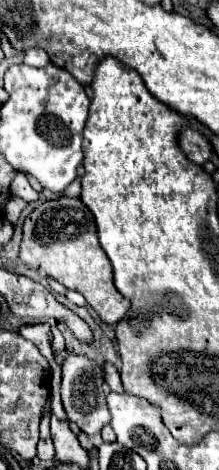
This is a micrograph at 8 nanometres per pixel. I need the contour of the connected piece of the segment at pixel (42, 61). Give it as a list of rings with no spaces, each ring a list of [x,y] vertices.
[[[32,48],[32,50],[28,50],[26,52],[26,56],[24,56],[24,64],[28,64],[28,66],[46,66],[46,64],[50,64],[50,58],[48,58],[48,54],[44,52],[44,50],[40,50],[40,48]]]

